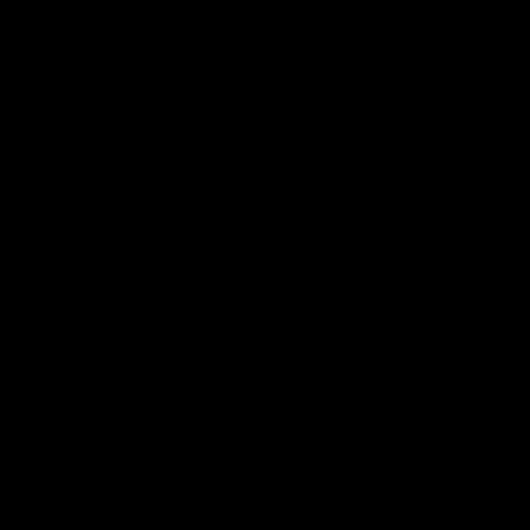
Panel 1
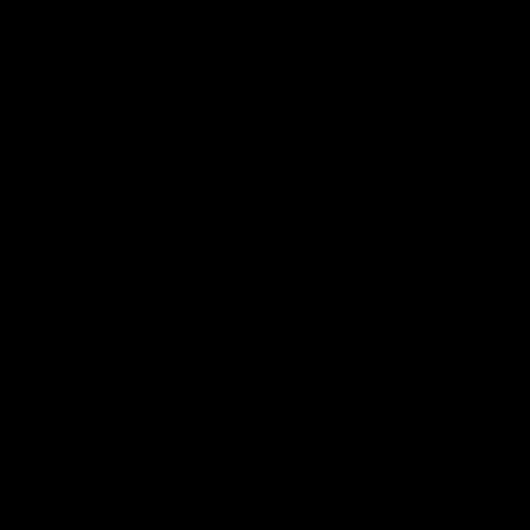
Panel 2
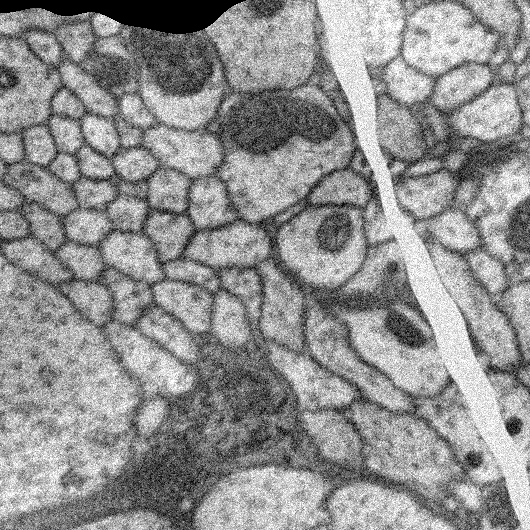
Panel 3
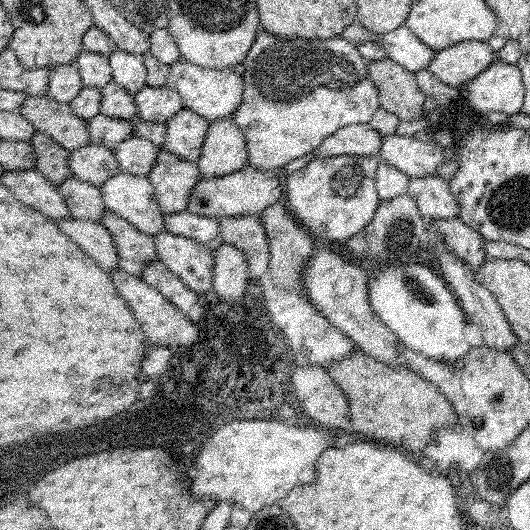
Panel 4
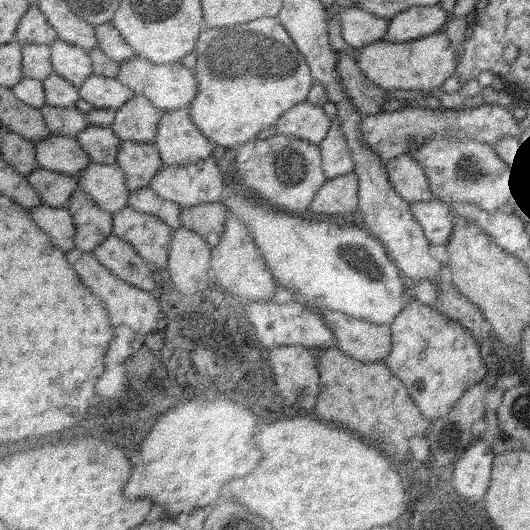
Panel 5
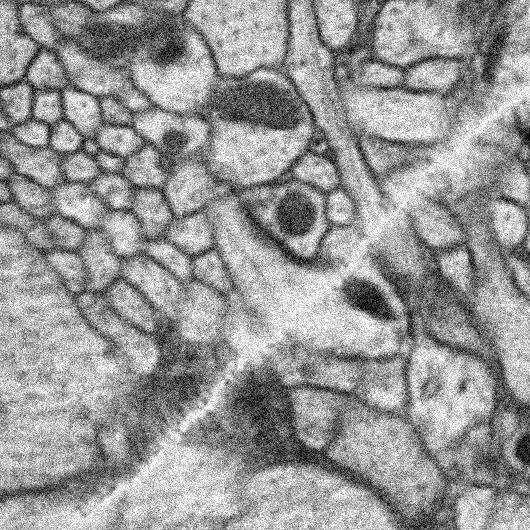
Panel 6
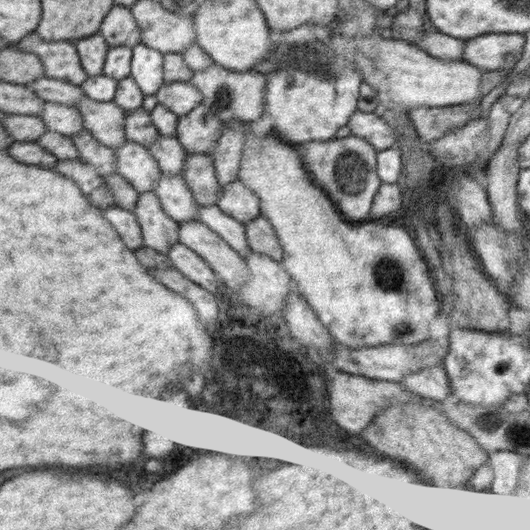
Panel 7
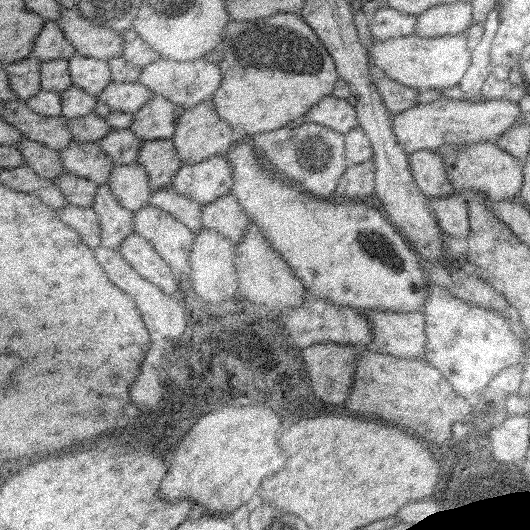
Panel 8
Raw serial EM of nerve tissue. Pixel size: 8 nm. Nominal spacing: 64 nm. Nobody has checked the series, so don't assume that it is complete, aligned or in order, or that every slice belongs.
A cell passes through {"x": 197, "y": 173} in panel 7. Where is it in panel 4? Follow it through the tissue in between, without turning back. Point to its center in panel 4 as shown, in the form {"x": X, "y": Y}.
{"x": 175, "y": 180}

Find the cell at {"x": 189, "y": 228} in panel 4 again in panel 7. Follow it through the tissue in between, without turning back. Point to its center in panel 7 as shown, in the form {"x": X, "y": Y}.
{"x": 233, "y": 232}

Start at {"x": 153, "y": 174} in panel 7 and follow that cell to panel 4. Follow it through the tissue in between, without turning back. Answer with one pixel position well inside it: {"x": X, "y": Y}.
{"x": 95, "y": 164}

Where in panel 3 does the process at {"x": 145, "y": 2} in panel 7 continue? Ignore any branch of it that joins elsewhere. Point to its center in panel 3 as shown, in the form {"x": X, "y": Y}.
{"x": 97, "y": 100}

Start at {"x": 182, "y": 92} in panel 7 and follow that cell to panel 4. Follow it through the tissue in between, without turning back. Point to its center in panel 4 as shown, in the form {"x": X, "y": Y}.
{"x": 161, "y": 105}

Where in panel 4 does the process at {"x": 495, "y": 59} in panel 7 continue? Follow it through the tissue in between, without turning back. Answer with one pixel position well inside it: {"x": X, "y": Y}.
{"x": 457, "y": 65}

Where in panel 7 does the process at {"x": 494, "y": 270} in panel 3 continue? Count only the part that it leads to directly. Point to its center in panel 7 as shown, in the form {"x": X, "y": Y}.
{"x": 500, "y": 252}

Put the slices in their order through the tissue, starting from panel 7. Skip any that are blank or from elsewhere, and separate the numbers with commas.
7, 6, 8, 5, 3, 4

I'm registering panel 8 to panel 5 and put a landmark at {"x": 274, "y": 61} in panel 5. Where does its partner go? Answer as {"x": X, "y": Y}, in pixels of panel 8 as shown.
{"x": 301, "y": 55}

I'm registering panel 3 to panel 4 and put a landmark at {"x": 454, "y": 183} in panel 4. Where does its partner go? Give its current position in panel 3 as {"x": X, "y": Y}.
{"x": 466, "y": 212}

